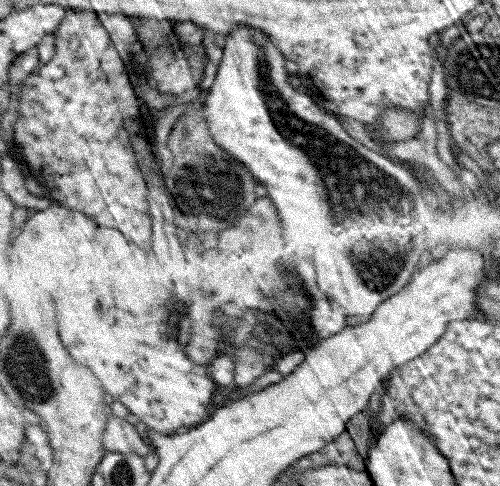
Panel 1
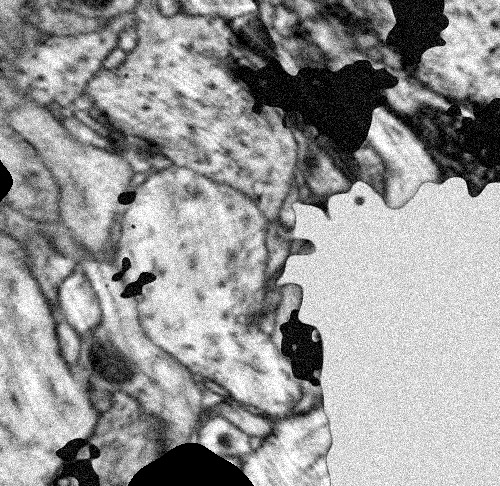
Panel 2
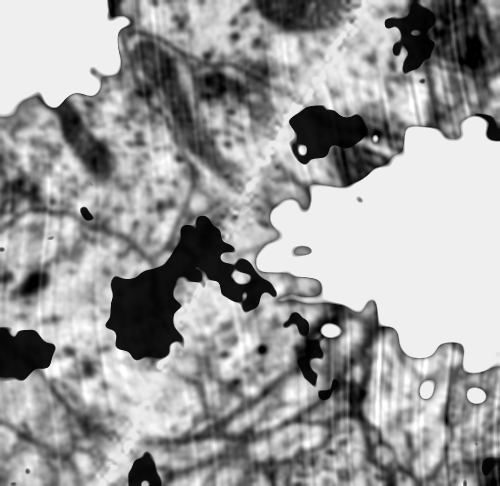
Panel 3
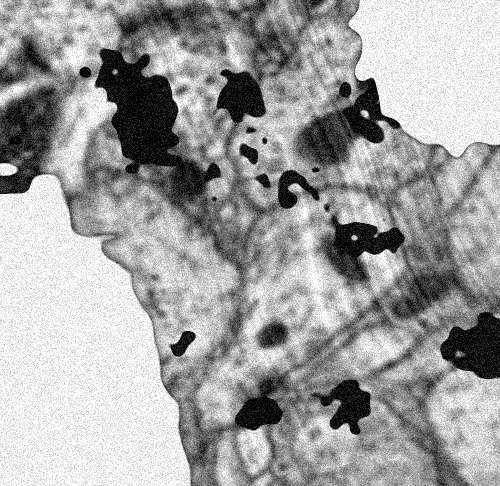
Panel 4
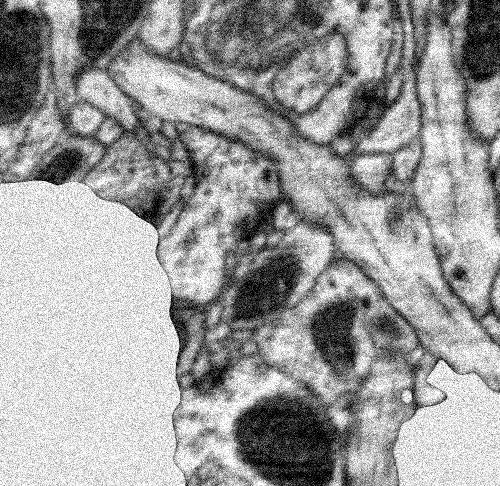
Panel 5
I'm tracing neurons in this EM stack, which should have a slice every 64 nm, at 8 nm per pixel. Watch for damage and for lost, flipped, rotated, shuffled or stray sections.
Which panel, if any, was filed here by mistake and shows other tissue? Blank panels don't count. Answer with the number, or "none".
5

